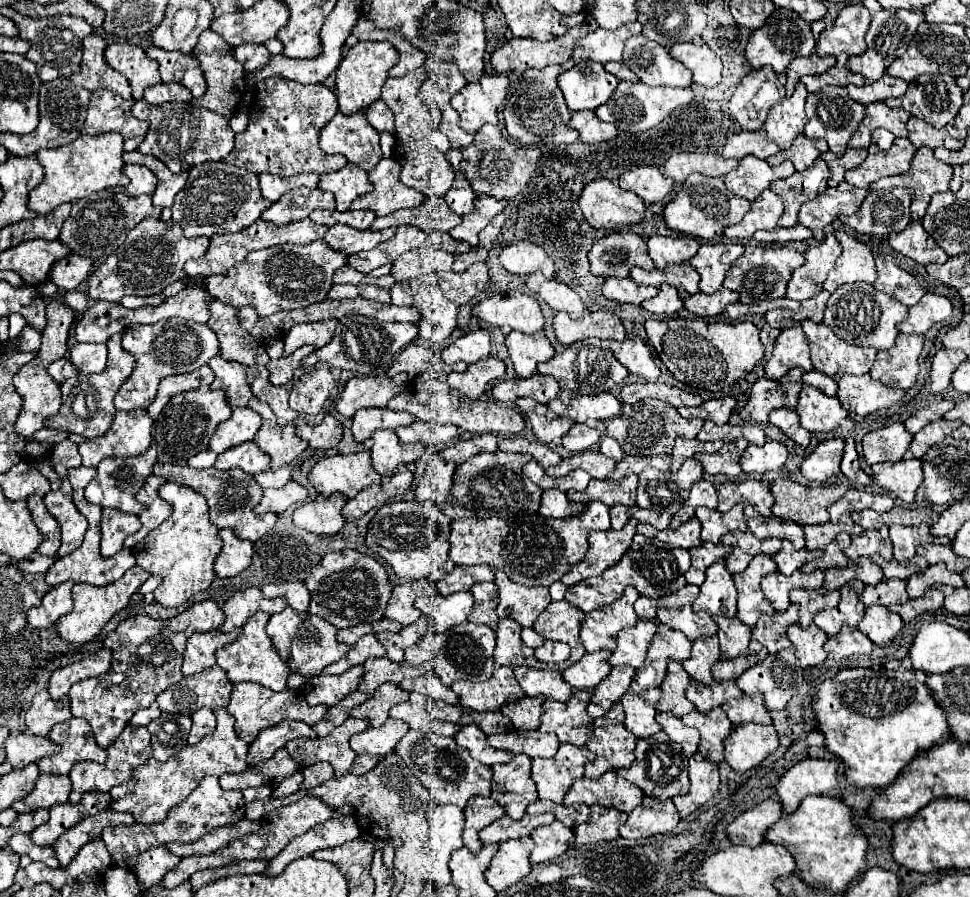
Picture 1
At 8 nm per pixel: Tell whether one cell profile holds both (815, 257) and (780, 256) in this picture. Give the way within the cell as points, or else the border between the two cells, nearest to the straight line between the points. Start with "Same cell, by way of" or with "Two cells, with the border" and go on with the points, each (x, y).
Two cells, with the border (786, 296), (787, 285), (790, 281), (792, 272), (796, 270), (796, 268), (799, 268), (800, 266), (804, 265), (805, 258), (803, 254)

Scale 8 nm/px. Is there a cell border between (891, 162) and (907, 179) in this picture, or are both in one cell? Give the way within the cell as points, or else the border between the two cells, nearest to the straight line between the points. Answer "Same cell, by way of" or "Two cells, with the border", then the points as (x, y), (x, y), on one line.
Two cells, with the border (869, 190), (870, 186), (874, 182), (877, 182), (878, 180), (881, 180), (885, 177), (903, 174), (904, 172), (910, 170), (910, 166)

